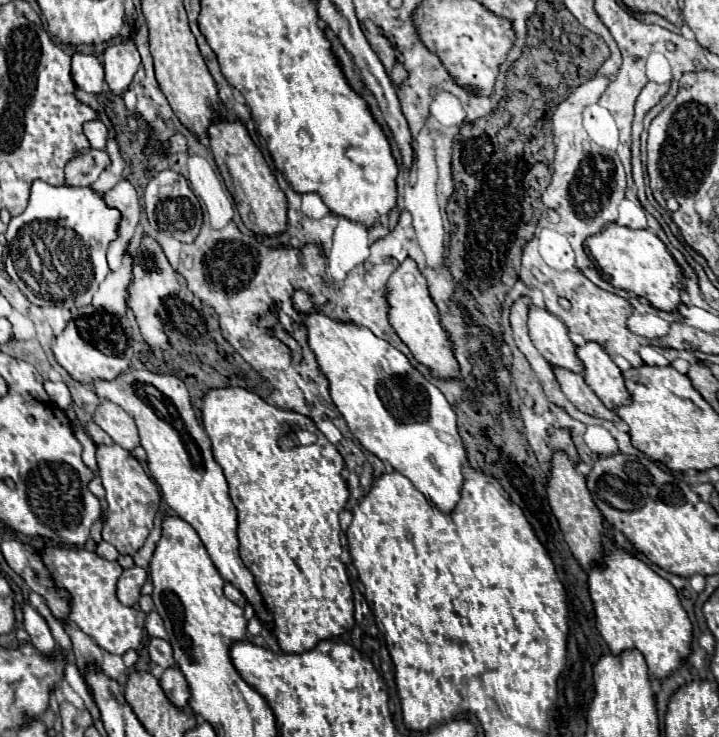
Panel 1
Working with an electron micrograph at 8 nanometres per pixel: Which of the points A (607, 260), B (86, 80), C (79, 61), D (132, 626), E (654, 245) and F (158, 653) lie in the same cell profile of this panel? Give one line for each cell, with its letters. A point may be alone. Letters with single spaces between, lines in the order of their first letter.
A E
B C
D
F

